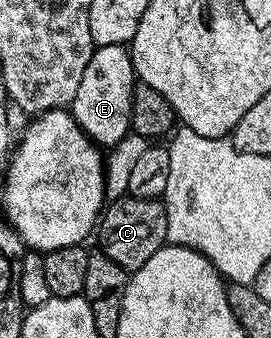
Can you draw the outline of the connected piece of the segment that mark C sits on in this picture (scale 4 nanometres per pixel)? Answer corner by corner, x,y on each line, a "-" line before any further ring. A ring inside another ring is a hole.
123,197
111,200
105,206
98,220
98,235
100,231
99,250
110,261
122,265
126,273
142,269
146,261
156,252
157,247
163,247
167,237
167,213
160,199
134,199

